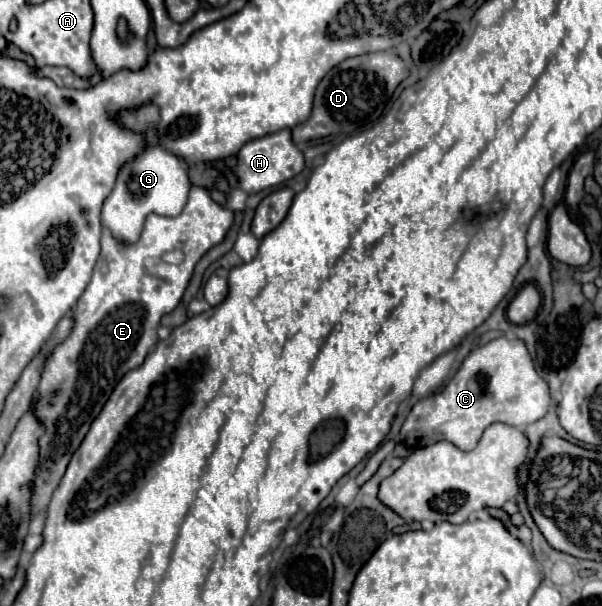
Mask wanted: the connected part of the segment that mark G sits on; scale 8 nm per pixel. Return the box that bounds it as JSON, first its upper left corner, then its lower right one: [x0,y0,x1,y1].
[102,102,192,242]

